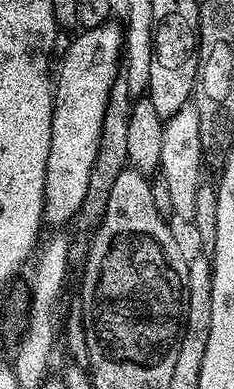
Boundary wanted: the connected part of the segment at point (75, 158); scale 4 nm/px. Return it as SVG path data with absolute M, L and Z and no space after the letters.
M115 23L85 29L72 41L72 46L64 53L64 62L59 62L54 77L54 104L52 106L52 134L50 135L50 159L46 159L46 191L44 192L44 220L52 227L64 227L77 216L86 198L90 173L98 154L99 136L102 135L103 116L106 114L107 99L112 84L118 76L116 64L121 64L124 35L121 26Z

